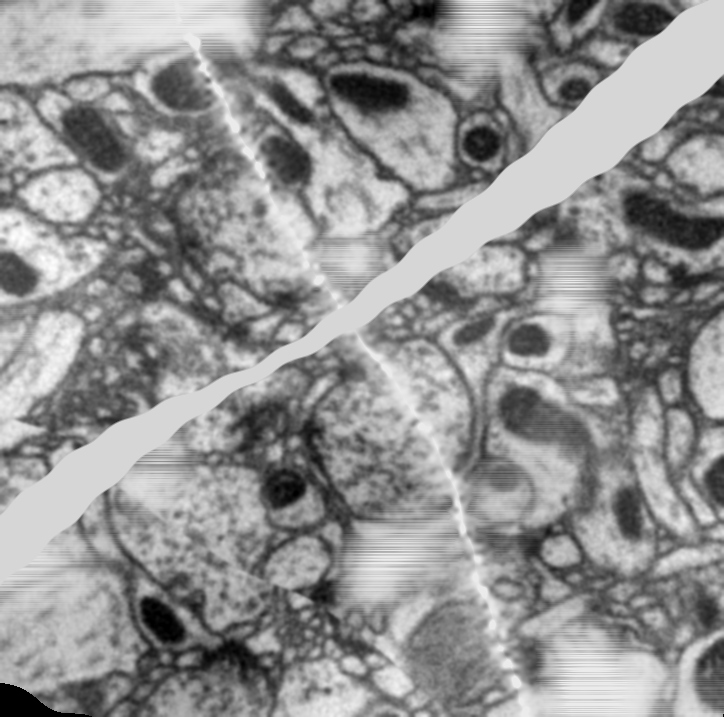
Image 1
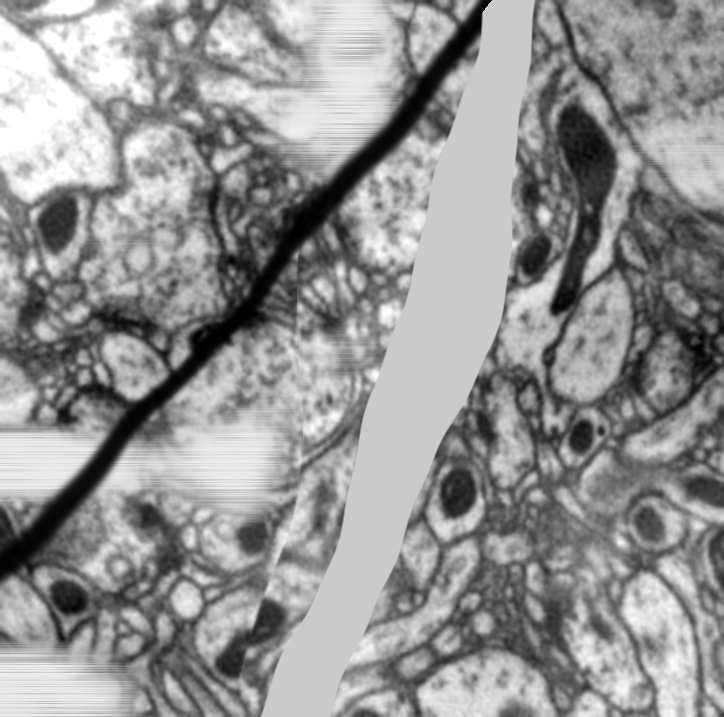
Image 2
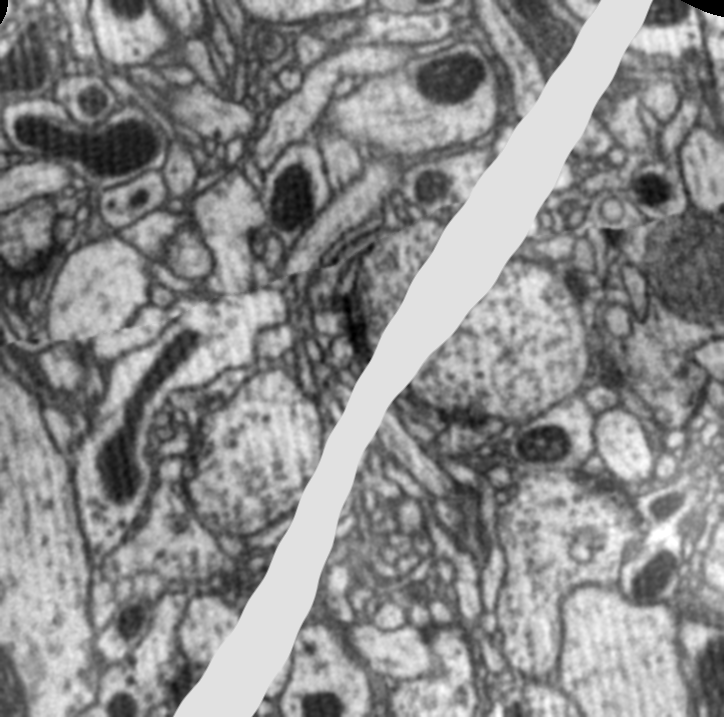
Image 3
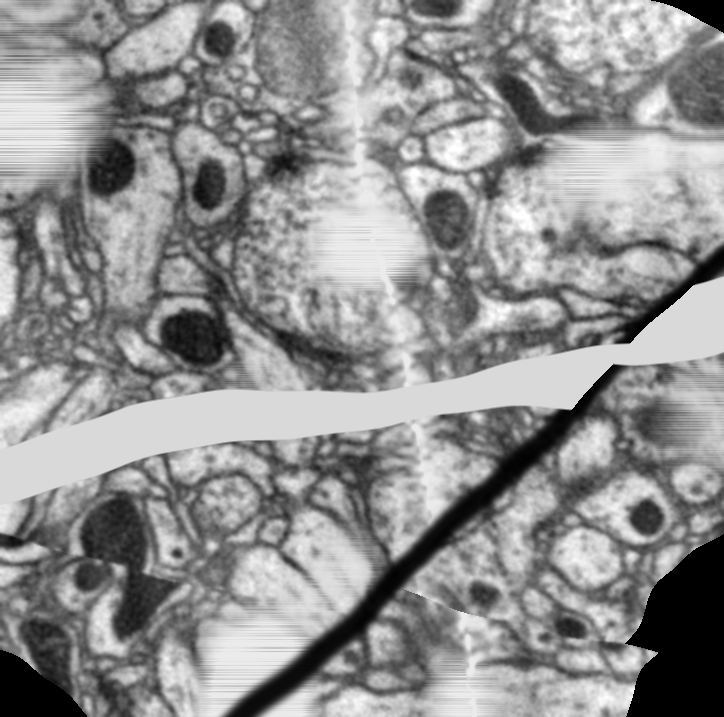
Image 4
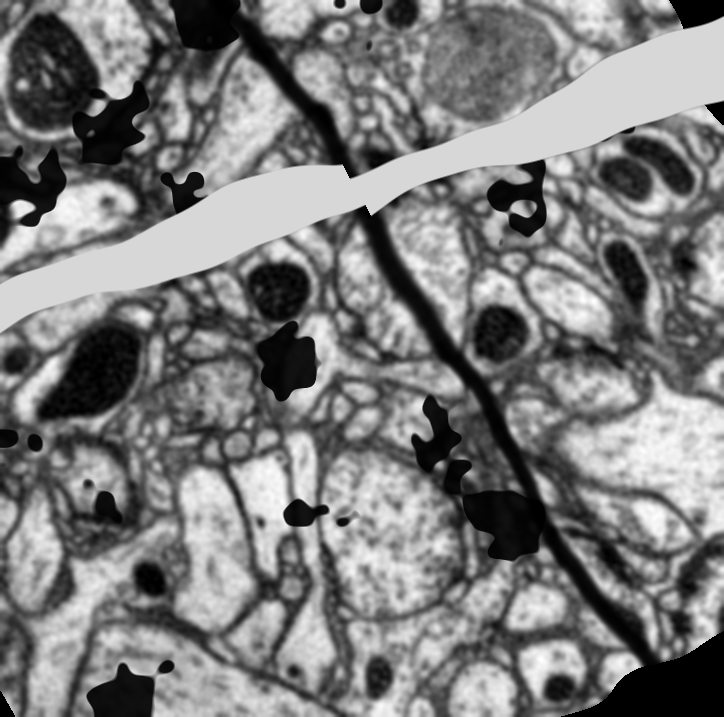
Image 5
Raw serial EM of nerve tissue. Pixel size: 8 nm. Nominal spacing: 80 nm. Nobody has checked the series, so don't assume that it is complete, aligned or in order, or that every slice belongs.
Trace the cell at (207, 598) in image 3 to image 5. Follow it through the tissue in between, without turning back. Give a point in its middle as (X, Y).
(482, 694)

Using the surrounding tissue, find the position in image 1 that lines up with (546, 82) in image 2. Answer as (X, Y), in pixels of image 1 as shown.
(138, 105)

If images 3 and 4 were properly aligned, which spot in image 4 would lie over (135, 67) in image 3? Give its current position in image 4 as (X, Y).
(31, 517)

